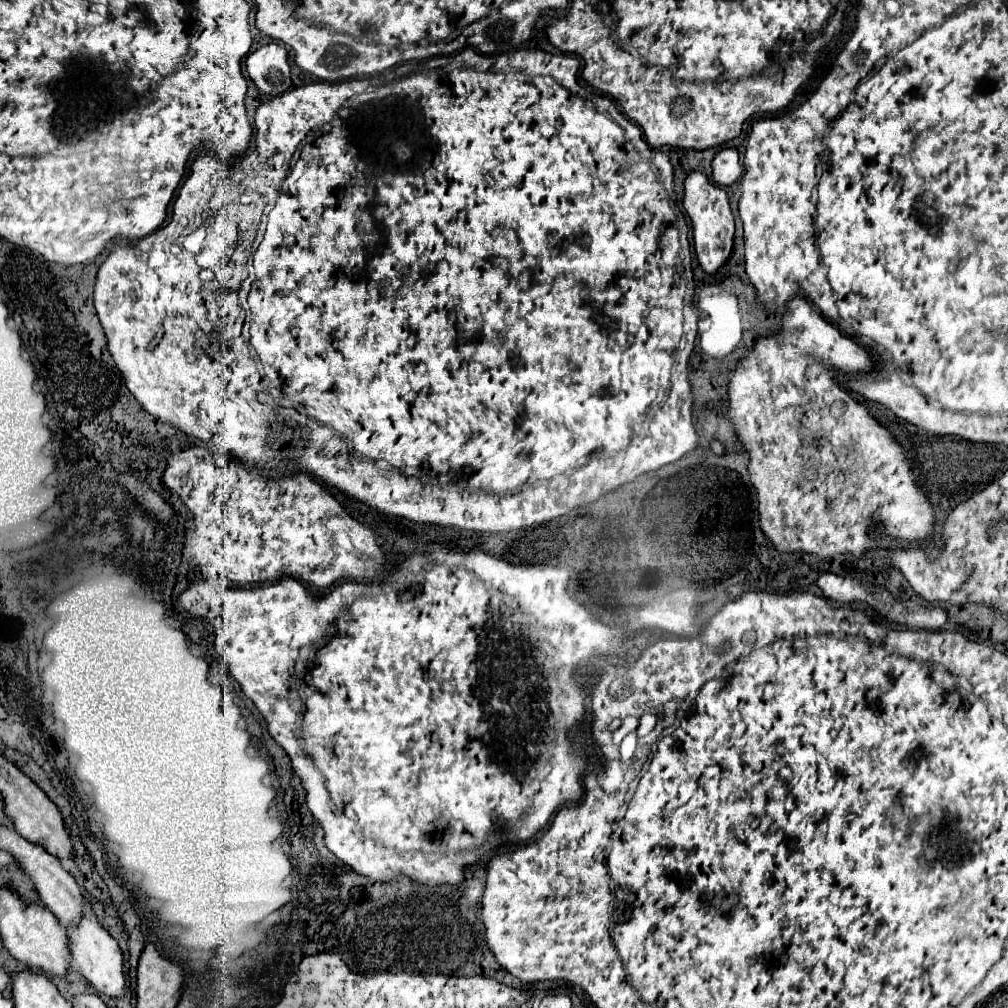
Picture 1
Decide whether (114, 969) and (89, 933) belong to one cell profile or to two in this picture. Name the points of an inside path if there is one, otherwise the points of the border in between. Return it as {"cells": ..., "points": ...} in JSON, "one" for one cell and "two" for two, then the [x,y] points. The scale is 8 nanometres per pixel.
{"cells":"one","points":[[97,953]]}

